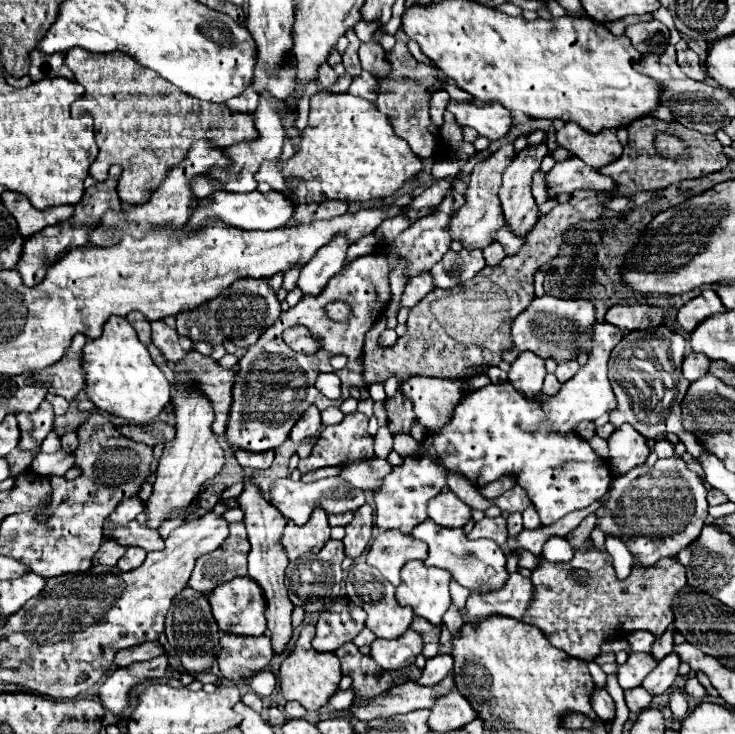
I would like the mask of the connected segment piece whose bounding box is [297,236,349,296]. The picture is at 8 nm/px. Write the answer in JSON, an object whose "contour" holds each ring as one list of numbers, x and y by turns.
{"contour":[[335,236,325,248,319,248,319,252,301,268,297,288,303,292,303,296,317,296,331,276,341,272,345,252,349,244,343,236]]}

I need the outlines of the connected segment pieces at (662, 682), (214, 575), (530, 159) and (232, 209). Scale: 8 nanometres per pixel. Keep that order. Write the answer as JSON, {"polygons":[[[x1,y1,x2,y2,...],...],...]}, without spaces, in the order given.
{"polygons":[[[669,654,667,658,663,658,657,668,643,680,643,688,651,694,651,696,659,696,663,692,667,692,673,686,673,680,677,678,677,668,679,668,681,660,677,654]],[[233,524,231,530,231,536,219,550,209,552,197,560,189,578,189,586,197,592,209,594,219,584,225,584,237,576,247,576,249,542,245,534,239,532,239,526]],[[545,144,525,148,511,160,509,168,503,174,503,186,499,190,503,216,507,220,507,226,519,236,527,236,539,218,539,210,531,194,531,176,535,170,539,170,545,154]],[[219,190,219,192,215,192,215,198,203,198,201,200,199,208,191,214,189,228,185,228,179,234,183,236,183,234,195,232,193,228,197,228,205,218,211,218,211,216,217,216,225,224,241,228,241,230,275,230,275,228,283,228,293,218,293,208,295,208,295,204,291,200,287,200,287,196,281,196,275,190,271,190,267,194,261,194,257,190,249,192,249,194,235,194,235,192]]]}

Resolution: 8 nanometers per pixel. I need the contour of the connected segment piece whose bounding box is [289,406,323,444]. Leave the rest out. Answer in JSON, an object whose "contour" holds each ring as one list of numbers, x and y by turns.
{"contour":[[309,406,309,410,301,416,301,420,295,424,295,428,291,430,291,440,295,444,307,440,307,438,313,438,321,432,323,424,321,424,321,412,317,410,317,406]]}

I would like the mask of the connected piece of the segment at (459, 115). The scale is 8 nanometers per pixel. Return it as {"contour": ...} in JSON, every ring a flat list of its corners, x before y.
{"contour":[[451,100,447,110,461,126,471,126,489,140,501,140,513,126,511,112,501,104,483,104,477,100,469,104,457,104]]}

